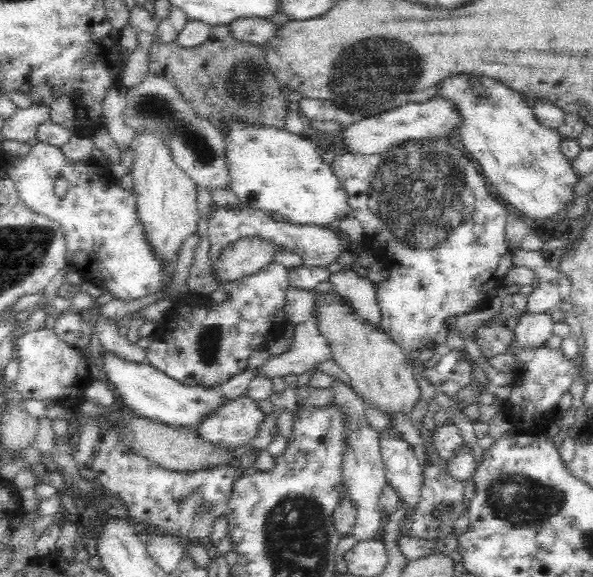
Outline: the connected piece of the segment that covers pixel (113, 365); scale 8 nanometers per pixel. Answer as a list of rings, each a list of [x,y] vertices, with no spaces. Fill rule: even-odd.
[[[112,352],[104,354],[103,369],[108,381],[115,387],[119,404],[125,404],[134,415],[155,421],[158,425],[194,430],[202,427],[202,421],[210,419],[212,413],[218,413],[222,405],[246,397],[250,382],[255,378],[254,372],[246,369],[216,385],[184,385],[152,364],[128,361]]]

